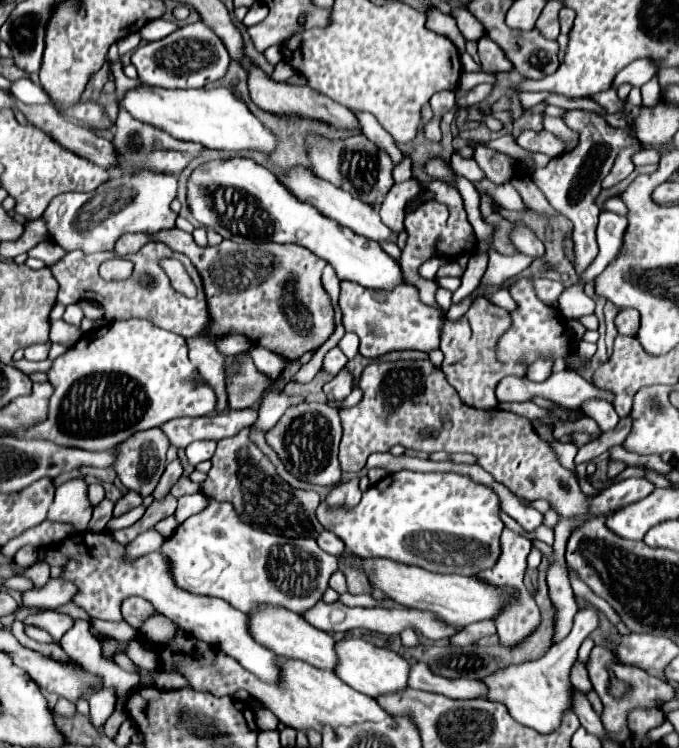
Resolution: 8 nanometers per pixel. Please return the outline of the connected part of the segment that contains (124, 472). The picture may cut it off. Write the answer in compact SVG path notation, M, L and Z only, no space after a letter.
M149 428L147 432L135 432L135 436L131 436L131 440L125 440L123 444L115 446L115 452L119 452L119 456L115 456L115 472L121 478L121 482L127 486L127 490L135 490L141 496L147 496L155 490L155 486L159 484L159 478L165 470L165 454L167 454L167 436L163 436L161 428Z

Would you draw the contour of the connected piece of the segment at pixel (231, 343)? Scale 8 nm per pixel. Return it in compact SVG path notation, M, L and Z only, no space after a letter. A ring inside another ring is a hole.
M225 336L217 342L219 350L225 354L225 356L233 356L237 352L243 352L243 350L249 350L251 348L251 342L245 338L245 336Z

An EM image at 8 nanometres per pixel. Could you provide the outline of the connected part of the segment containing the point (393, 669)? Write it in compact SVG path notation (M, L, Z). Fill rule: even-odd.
M343 638L335 642L335 654L339 656L339 664L335 664L337 676L351 688L359 690L361 694L367 694L371 698L377 698L379 694L397 692L407 686L409 676L409 662L401 658L397 652L373 646L371 642L365 642L361 638Z

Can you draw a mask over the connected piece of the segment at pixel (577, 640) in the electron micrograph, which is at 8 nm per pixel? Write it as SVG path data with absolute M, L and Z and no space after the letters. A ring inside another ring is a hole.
M583 608L577 612L573 620L573 628L565 640L549 648L549 652L535 662L523 662L507 666L491 676L483 684L487 684L487 700L503 704L509 714L523 726L535 728L537 732L551 732L561 724L561 716L571 708L571 682L569 672L573 662L577 660L577 650L581 642L597 628L597 614L591 608Z

